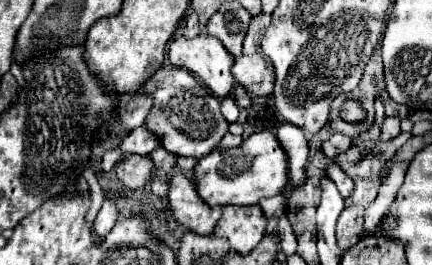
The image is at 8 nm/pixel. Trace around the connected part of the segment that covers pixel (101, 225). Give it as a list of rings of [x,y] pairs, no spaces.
[[[104,201],[96,221],[94,221],[94,229],[98,235],[108,235],[108,231],[114,227],[116,223],[116,217],[118,217],[118,209],[116,209],[116,203],[114,201]]]

